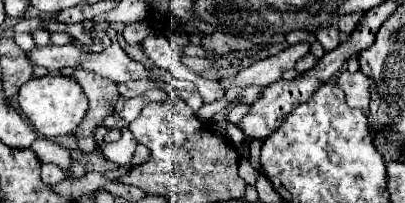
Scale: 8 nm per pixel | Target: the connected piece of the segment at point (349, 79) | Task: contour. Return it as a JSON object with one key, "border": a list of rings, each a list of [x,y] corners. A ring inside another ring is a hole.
{"border":[[[342,71],[338,75],[336,83],[344,89],[346,101],[350,107],[358,107],[362,111],[368,109],[368,105],[370,105],[370,79],[362,71],[358,71],[358,73]]]}

